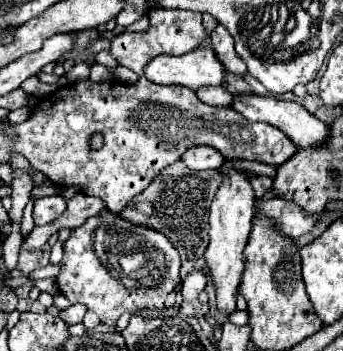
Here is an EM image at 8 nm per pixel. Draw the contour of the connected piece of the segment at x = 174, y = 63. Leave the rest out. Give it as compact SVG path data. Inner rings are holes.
M199 47L179 57L153 57L145 67L145 77L157 85L181 85L197 91L207 85L223 85L225 69L213 49Z

